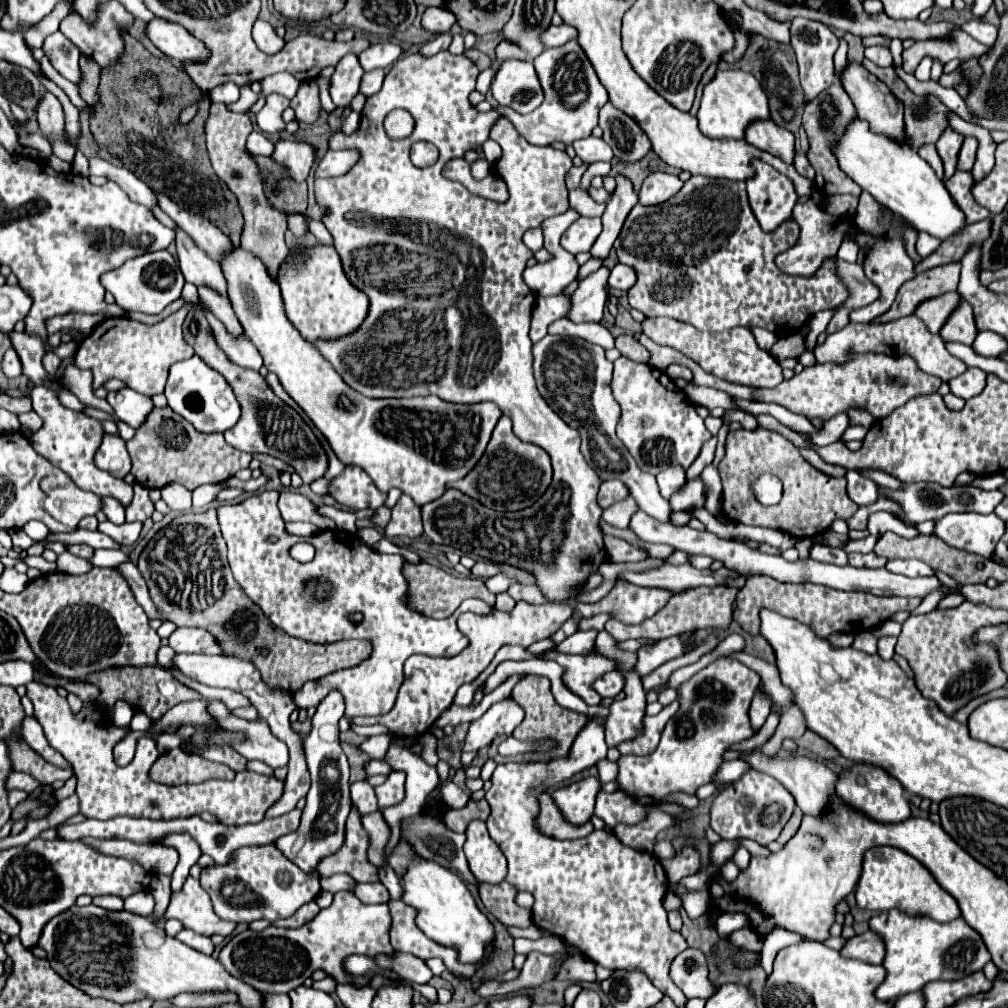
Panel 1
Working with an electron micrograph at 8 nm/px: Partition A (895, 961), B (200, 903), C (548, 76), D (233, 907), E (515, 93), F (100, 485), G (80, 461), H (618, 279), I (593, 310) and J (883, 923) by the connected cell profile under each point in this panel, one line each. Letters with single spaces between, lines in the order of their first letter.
A J
B
C
D
E
F G
H
I

